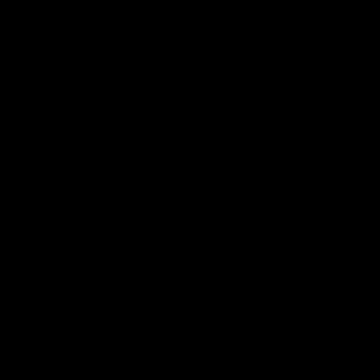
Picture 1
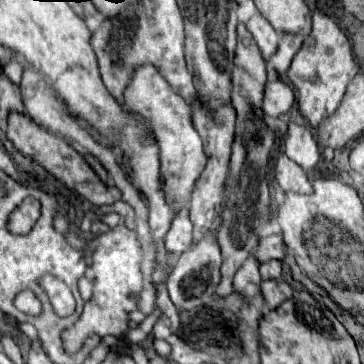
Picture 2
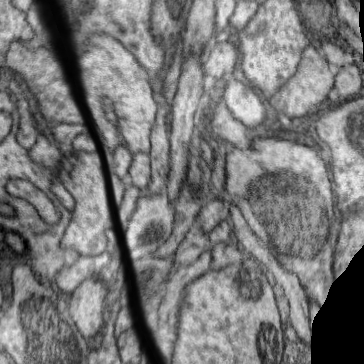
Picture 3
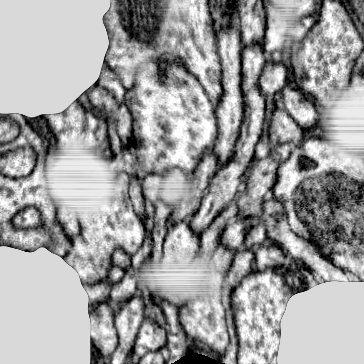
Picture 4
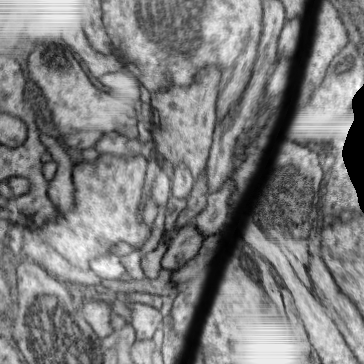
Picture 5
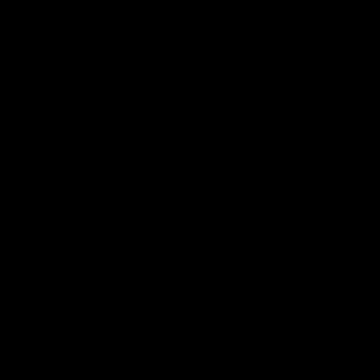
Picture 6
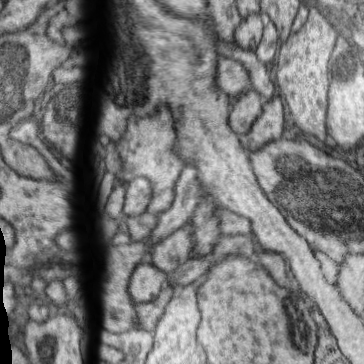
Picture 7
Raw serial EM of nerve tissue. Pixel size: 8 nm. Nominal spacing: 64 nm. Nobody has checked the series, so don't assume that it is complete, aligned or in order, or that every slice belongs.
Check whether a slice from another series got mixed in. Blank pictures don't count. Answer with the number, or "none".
none

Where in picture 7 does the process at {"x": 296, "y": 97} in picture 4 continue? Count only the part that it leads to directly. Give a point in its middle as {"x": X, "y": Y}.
{"x": 260, "y": 77}

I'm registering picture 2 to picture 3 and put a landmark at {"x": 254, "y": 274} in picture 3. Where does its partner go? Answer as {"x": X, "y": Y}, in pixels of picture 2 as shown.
{"x": 313, "y": 305}

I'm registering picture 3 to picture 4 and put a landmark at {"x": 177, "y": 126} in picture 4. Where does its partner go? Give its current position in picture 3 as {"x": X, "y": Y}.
{"x": 131, "y": 112}

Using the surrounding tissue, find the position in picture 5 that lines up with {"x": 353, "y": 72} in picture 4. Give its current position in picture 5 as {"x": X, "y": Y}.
{"x": 332, "y": 67}

